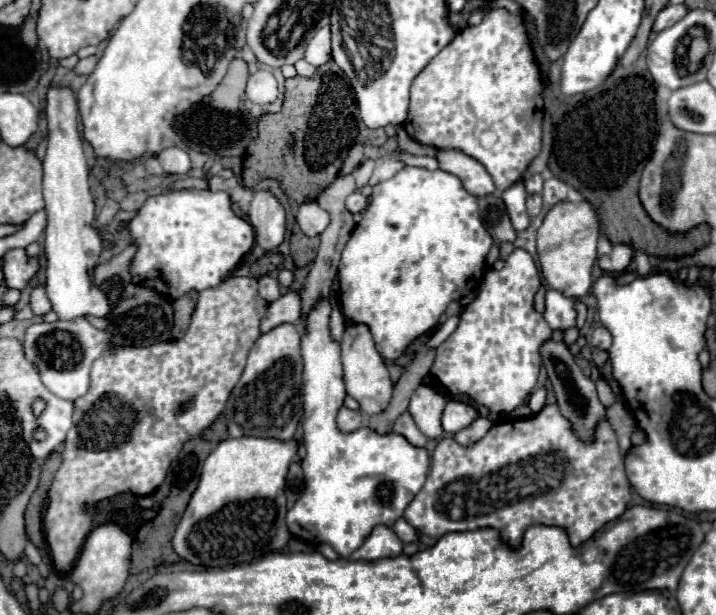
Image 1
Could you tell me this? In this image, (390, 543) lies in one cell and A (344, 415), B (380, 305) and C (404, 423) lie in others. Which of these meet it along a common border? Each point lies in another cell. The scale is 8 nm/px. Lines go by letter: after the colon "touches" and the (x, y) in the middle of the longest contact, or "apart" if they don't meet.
A: apart
B: apart
C: apart

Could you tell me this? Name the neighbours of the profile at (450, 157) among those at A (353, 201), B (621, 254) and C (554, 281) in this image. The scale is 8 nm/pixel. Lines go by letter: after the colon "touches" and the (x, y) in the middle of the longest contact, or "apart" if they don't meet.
A: apart
B: apart
C: apart

